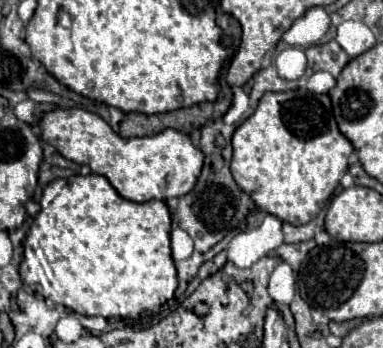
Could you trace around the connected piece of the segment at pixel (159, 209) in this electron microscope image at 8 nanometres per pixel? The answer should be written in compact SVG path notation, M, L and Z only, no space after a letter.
M91 173L87 177L73 175L69 179L51 181L43 189L39 205L41 209L23 242L24 257L19 267L21 281L35 293L79 315L101 315L105 319L137 319L141 315L151 315L173 297L177 289L177 269L169 247L171 211L165 201L127 201L103 175Z

